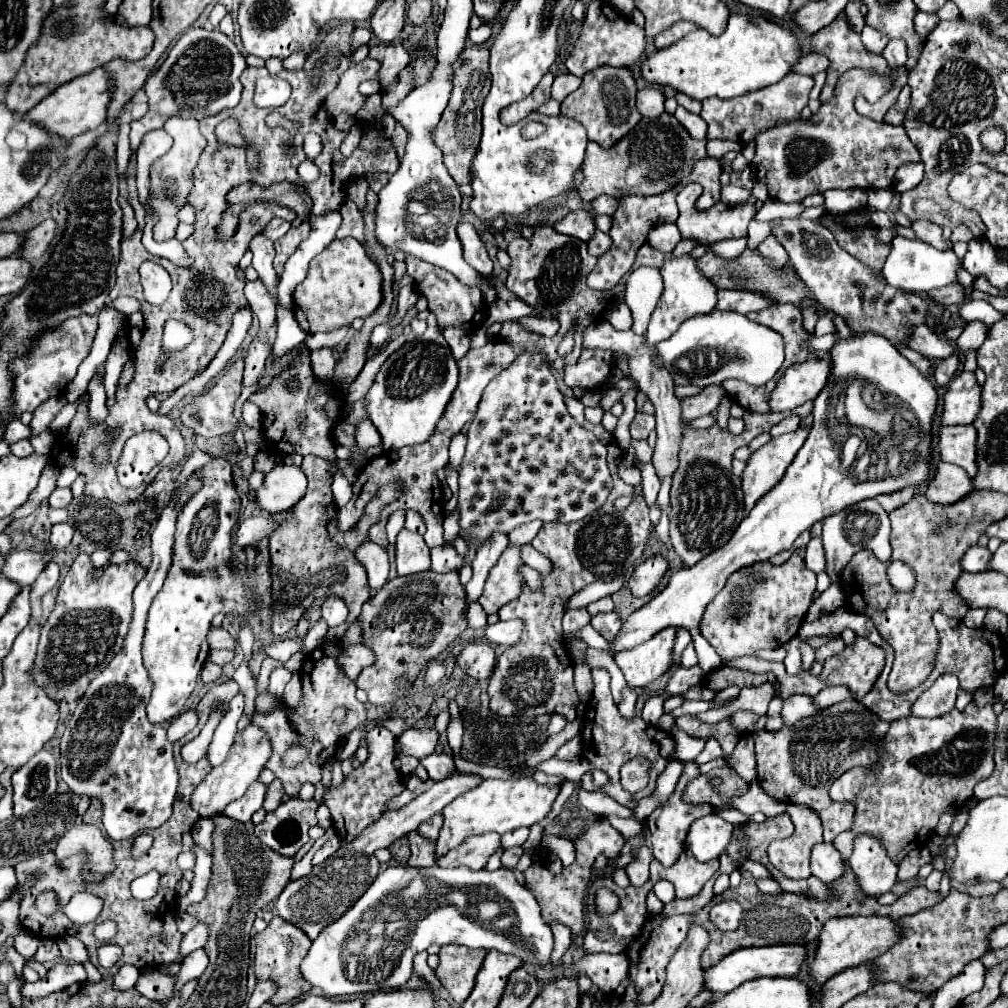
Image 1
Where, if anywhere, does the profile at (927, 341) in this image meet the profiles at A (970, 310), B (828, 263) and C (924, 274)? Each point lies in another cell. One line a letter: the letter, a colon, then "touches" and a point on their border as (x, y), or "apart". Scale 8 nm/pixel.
A: apart
B: touches (912, 330)
C: apart

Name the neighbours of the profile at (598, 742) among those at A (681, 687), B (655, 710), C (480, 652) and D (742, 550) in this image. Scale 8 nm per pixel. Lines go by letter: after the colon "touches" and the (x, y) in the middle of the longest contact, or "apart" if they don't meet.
A: touches (670, 678)
B: touches (643, 707)
C: apart
D: touches (689, 631)

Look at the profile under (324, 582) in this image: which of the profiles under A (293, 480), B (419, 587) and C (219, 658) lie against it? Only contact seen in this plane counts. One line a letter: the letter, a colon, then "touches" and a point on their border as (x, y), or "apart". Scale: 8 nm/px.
A: touches (304, 492)
B: touches (361, 608)
C: apart

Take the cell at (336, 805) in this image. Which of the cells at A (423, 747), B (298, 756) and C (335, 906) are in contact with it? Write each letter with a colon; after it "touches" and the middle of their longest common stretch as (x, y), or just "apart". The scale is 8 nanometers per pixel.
A: touches (394, 747)
B: apart
C: touches (363, 829)

